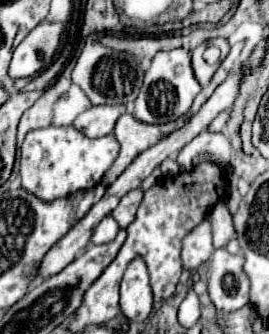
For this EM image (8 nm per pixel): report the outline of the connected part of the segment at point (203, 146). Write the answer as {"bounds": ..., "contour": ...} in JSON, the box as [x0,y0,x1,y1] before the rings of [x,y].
{"bounds":[177,133,231,171],"contour":[[[201,133],[189,145],[185,145],[177,157],[181,171],[191,171],[197,163],[209,159],[219,167],[227,169],[231,157],[231,143],[221,133]]]}

